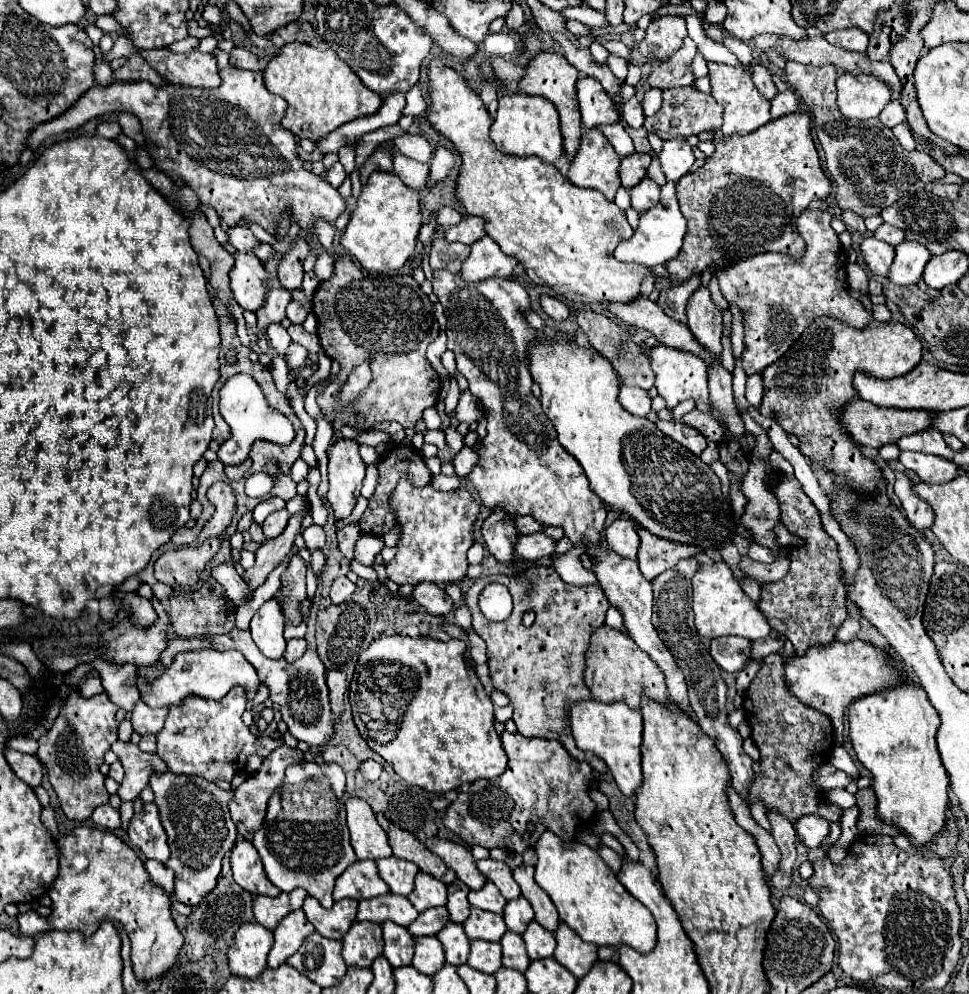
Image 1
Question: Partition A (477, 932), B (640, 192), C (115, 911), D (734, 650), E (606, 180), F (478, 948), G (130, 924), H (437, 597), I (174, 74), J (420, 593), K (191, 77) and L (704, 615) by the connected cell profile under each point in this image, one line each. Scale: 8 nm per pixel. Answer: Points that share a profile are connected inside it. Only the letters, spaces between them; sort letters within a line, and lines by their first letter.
A
B
C G
D
E
F
H J
I K
L

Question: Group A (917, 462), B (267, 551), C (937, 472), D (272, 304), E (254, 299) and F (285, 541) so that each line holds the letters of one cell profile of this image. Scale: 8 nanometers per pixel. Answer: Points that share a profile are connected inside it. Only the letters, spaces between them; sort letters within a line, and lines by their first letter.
A C
B F
D
E

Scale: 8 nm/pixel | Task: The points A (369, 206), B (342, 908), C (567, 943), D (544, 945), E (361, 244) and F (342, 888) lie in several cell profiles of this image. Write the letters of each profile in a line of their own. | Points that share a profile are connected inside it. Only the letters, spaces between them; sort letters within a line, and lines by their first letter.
A E
B
C
D
F

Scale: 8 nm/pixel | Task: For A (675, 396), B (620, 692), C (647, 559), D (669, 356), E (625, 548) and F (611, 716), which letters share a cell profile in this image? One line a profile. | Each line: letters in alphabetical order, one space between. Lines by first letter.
A D
B
C
E
F

